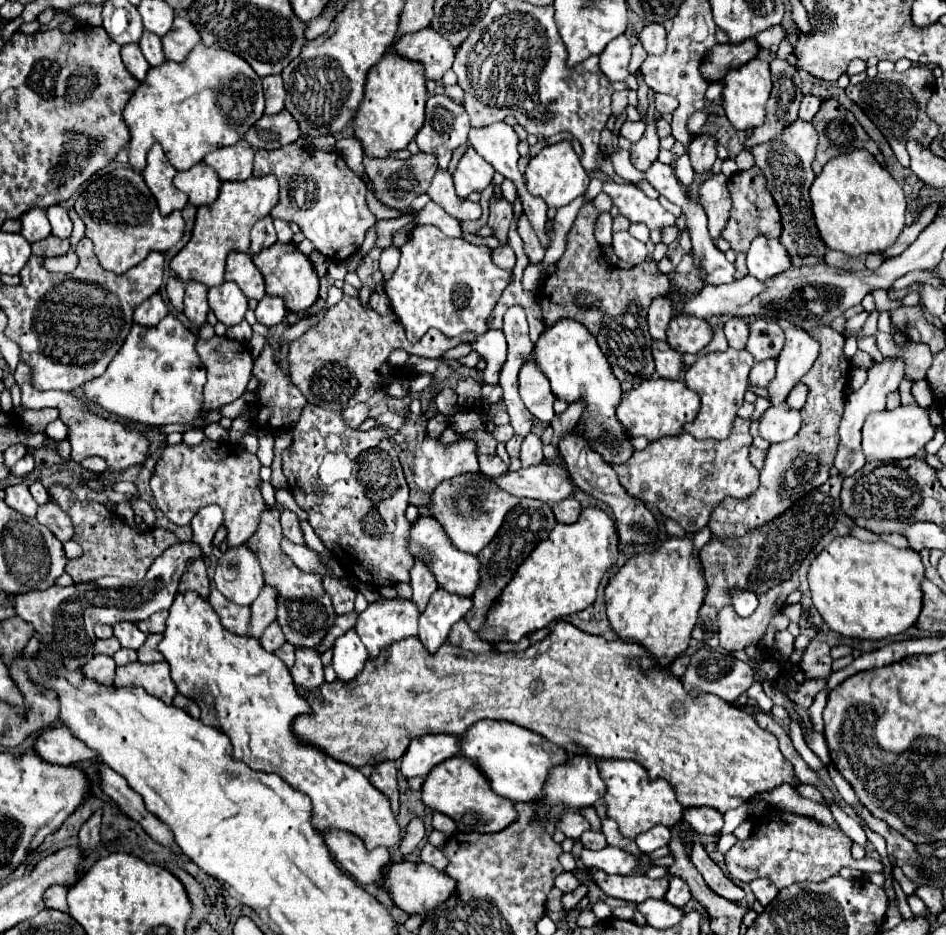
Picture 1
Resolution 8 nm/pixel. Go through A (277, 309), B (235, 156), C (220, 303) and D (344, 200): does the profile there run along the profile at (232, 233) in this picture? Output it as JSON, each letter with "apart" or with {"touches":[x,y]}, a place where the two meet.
{"A":"apart","B":{"touches":[236,180]},"C":{"touches":[216,284]},"D":{"touches":[278,185]}}

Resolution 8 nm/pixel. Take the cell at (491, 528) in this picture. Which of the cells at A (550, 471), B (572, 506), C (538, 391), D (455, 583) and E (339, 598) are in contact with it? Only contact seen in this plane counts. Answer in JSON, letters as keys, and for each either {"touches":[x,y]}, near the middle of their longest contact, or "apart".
{"A":{"touches":[501,489]},"B":"apart","C":"apart","D":{"touches":[450,538]},"E":"apart"}

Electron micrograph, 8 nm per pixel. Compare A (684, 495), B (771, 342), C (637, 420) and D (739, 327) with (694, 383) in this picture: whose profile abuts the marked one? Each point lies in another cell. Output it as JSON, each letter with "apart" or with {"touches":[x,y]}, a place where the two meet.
{"A":{"touches":[711,438]},"B":{"touches":[750,354]},"C":{"touches":[699,400]},"D":{"touches":[736,349]}}

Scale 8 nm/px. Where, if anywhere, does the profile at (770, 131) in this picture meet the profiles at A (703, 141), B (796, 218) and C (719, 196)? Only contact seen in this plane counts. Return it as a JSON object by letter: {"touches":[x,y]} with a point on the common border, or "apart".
{"A":"apart","B":{"touches":[776,138]},"C":"apart"}

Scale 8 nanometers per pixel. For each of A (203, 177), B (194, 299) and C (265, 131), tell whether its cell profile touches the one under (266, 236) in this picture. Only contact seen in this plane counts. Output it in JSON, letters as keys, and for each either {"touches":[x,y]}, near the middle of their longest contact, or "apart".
{"A":"apart","B":"apart","C":"apart"}

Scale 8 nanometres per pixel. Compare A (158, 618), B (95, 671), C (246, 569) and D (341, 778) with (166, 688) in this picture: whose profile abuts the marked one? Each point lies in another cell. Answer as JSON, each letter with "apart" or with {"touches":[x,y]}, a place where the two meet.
{"A":"apart","B":{"touches":[115,674]},"C":"apart","D":{"touches":[170,675]}}

